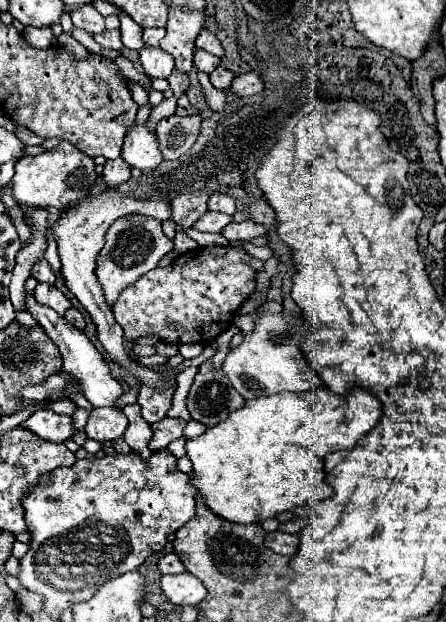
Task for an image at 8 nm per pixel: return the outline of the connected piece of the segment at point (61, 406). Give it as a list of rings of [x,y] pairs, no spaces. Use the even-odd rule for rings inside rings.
[[[69,398],[63,399],[62,401],[55,401],[51,404],[46,402],[44,409],[51,409],[58,414],[70,415],[74,414],[77,405]]]

